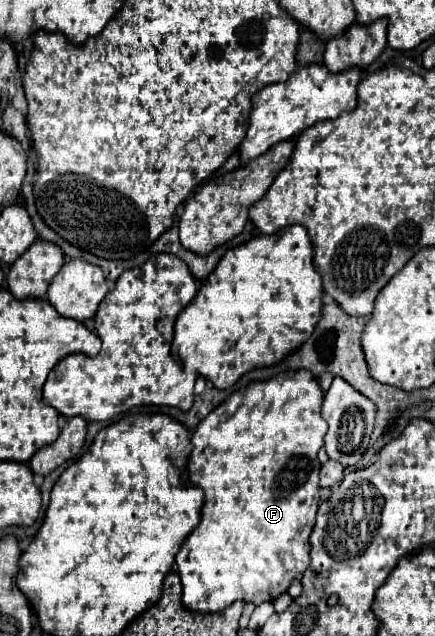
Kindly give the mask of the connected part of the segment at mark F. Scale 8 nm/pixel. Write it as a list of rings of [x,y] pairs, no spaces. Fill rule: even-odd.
[[[297,370],[297,372],[289,372],[289,374],[281,374],[277,378],[271,378],[267,382],[255,382],[239,392],[235,392],[233,396],[229,396],[221,406],[217,406],[191,434],[191,444],[193,450],[189,454],[187,460],[187,474],[189,480],[203,490],[205,500],[203,500],[203,508],[201,508],[201,522],[199,526],[191,532],[191,536],[185,540],[185,544],[181,546],[175,564],[177,564],[177,574],[181,578],[183,584],[183,606],[187,610],[195,610],[195,612],[203,612],[203,614],[213,614],[213,612],[221,612],[225,610],[229,604],[233,604],[235,600],[241,602],[251,602],[255,606],[263,604],[263,602],[271,602],[275,600],[279,594],[287,592],[287,588],[291,586],[293,580],[301,580],[303,572],[309,566],[309,534],[315,526],[315,516],[317,516],[317,508],[319,508],[319,460],[317,460],[317,450],[323,446],[323,436],[327,432],[327,422],[321,418],[321,402],[323,402],[323,392],[319,388],[319,382],[315,378],[311,378],[311,374],[307,374],[307,370]]]

